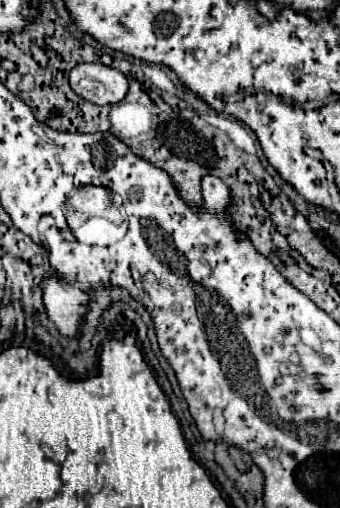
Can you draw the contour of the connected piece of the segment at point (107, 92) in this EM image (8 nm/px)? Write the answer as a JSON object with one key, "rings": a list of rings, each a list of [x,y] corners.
{"rings":[[[89,62],[89,64],[77,64],[69,74],[71,88],[93,104],[117,104],[127,94],[127,78],[109,66]]]}

